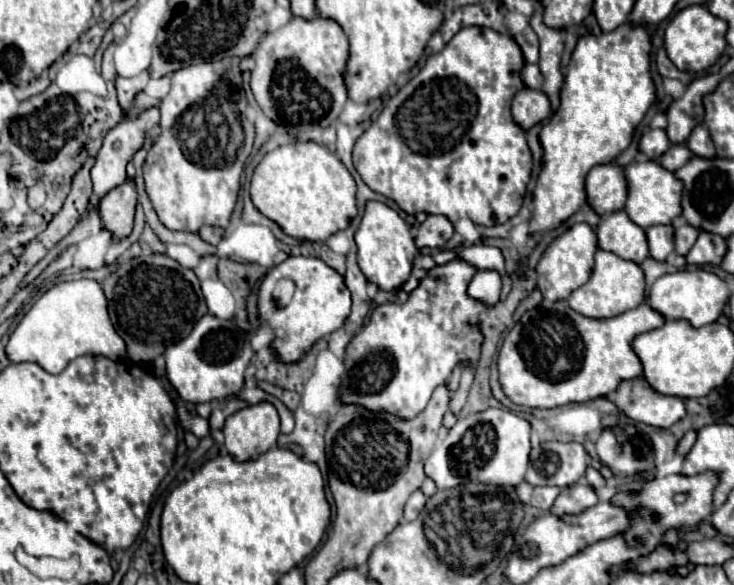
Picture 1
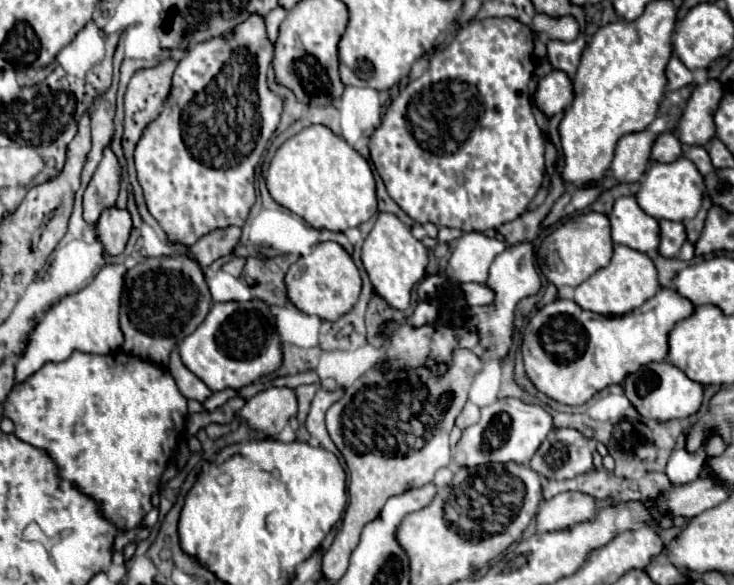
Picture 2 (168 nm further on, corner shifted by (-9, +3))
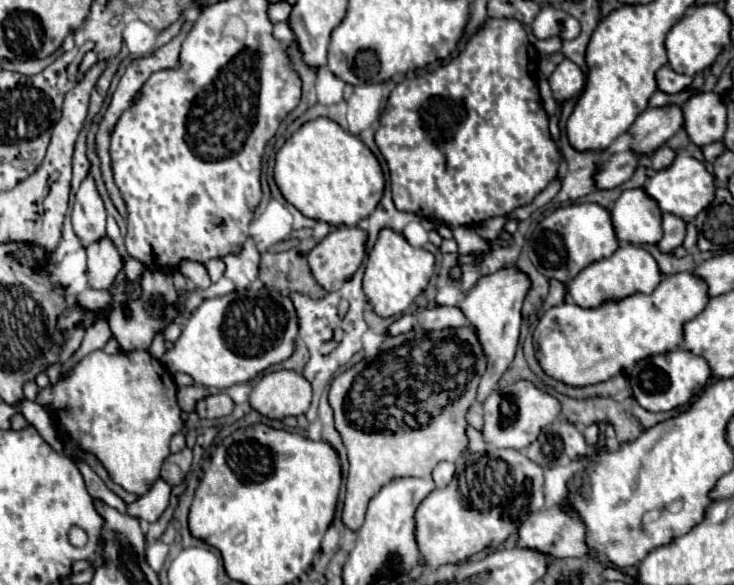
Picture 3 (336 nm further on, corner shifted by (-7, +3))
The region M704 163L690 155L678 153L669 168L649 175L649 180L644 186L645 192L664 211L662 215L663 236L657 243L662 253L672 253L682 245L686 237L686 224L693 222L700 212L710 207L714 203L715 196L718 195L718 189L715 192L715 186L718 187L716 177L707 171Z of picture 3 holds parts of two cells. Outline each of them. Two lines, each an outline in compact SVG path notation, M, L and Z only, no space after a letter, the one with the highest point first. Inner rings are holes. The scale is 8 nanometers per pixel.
M678 153L669 168L649 175L649 180L644 186L646 194L658 203L664 214L677 215L686 223L693 222L700 212L704 212L714 203L715 196L718 195L718 189L715 192L715 186L718 187L716 177L707 171L704 163L690 155Z
M673 214L662 215L662 239L657 247L662 253L672 253L682 245L686 237L686 221Z

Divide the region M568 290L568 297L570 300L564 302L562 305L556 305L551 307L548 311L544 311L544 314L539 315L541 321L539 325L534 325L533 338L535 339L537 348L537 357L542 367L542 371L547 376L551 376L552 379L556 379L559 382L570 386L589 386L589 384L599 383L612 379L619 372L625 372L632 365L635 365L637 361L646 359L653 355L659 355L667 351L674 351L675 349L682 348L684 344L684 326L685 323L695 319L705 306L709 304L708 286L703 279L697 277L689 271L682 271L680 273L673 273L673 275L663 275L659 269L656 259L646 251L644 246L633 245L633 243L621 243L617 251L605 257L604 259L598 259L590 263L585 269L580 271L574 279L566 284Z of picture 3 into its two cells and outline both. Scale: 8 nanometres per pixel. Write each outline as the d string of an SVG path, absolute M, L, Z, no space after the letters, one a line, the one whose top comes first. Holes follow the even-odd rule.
M624 242L610 257L590 263L566 287L570 301L579 307L593 308L609 300L624 299L637 293L651 294L662 281L662 276L659 264L644 246Z
M689 271L663 275L662 281L651 294L637 293L624 299L609 300L600 307L579 307L568 300L562 305L551 307L539 315L539 325L534 325L533 338L542 371L552 379L570 386L589 386L612 379L625 372L637 361L653 355L682 348L685 323L695 319L709 304L708 286L703 279Z

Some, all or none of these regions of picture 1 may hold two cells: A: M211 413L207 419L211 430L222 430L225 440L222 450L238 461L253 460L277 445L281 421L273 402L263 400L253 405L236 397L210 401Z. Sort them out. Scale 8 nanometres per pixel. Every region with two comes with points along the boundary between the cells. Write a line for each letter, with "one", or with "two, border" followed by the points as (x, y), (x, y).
A: two, border (247, 405), (234, 411), (225, 420), (221, 429)

